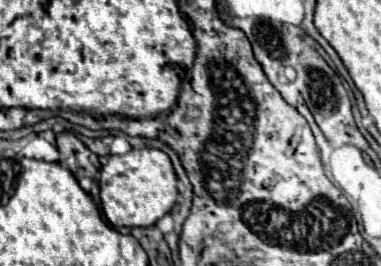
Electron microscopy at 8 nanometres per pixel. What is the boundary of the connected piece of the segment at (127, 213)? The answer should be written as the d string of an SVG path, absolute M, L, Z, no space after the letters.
M141 148L141 150L131 150L123 156L109 156L109 162L101 168L101 208L105 218L115 226L153 226L159 218L163 218L173 204L177 202L177 176L173 170L173 164L169 160L169 156L161 150L155 148Z

